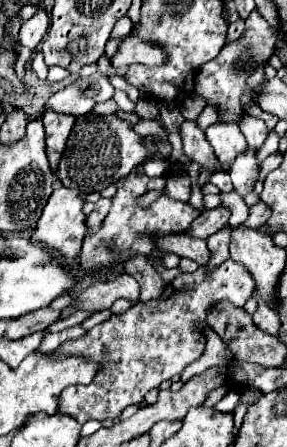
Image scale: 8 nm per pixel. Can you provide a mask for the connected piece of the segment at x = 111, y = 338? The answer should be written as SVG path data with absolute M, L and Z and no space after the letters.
M225 261L221 269L211 275L199 267L195 273L181 273L173 279L165 293L153 301L137 303L121 315L113 315L101 325L87 331L83 339L63 343L57 353L61 355L83 355L97 361L101 371L93 377L89 385L77 385L63 391L59 399L59 411L71 415L81 425L89 419L117 419L125 407L141 403L147 391L157 389L163 381L179 377L181 371L201 357L205 349L205 335L195 329L195 321L205 323L207 311L217 301L231 301L235 307L243 307L255 289L251 273L235 263Z

